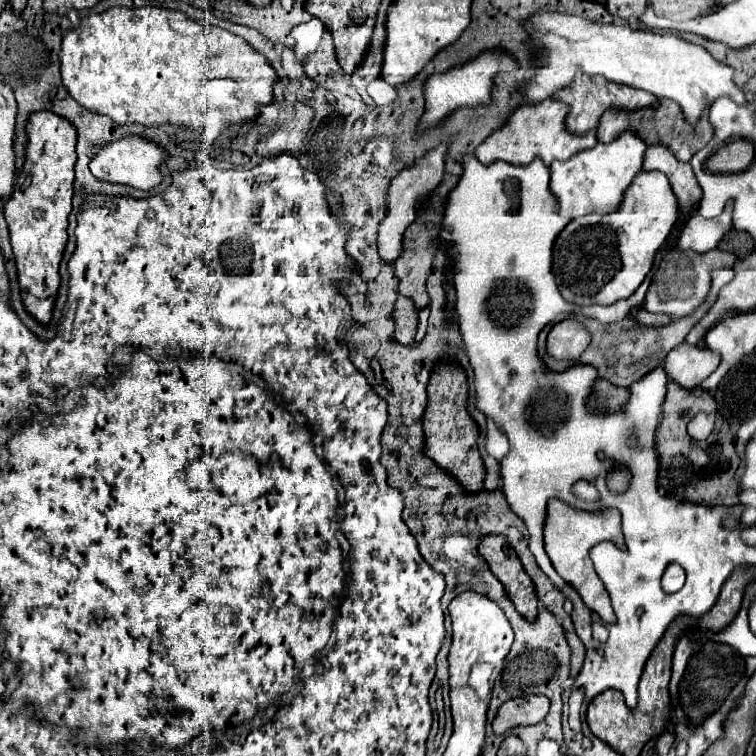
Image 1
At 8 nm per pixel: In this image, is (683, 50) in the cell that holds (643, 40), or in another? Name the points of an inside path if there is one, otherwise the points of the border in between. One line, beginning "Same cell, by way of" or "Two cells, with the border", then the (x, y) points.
Same cell, by way of (663, 46)

